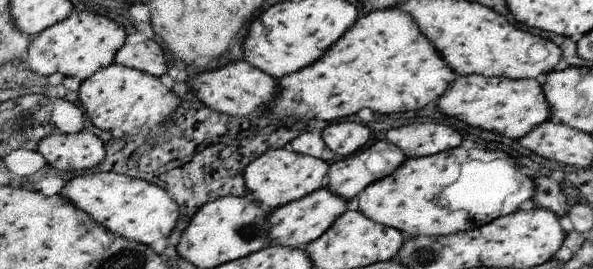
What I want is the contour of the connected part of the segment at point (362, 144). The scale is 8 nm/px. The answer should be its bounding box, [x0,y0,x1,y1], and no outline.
[322,122,370,156]

